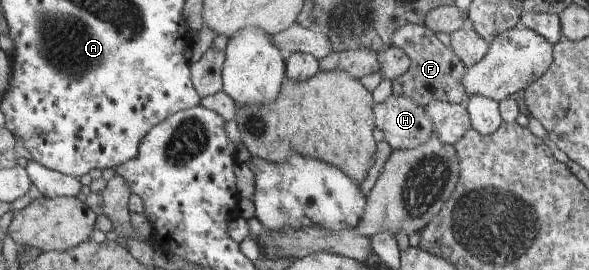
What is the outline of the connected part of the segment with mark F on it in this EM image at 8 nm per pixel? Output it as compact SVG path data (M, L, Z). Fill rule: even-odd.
M407 24L399 28L393 36L393 44L403 48L410 56L410 68L402 81L394 83L392 94L411 96L427 107L435 100L465 103L469 94L464 84L467 67L456 56L451 47L442 44L432 29L426 25Z

